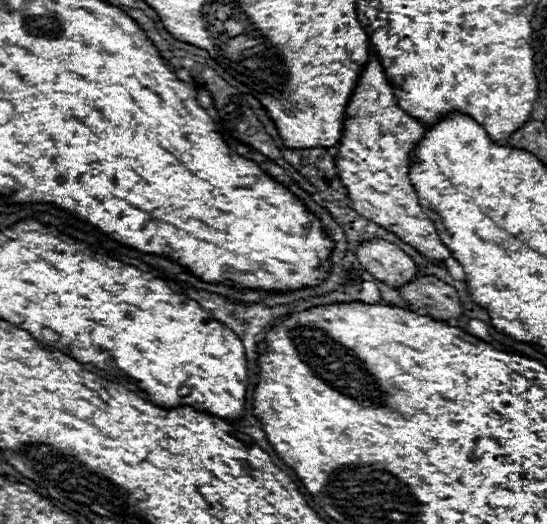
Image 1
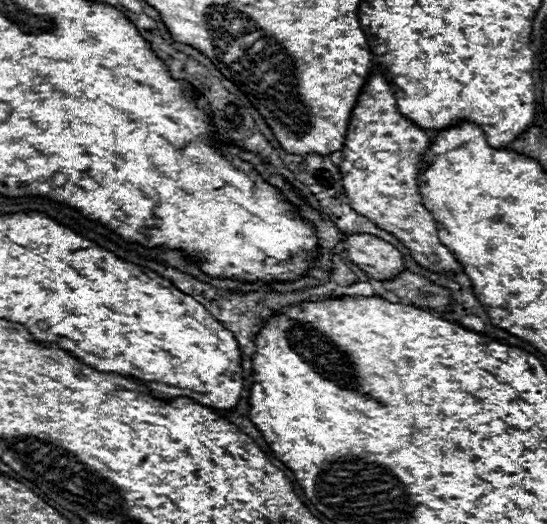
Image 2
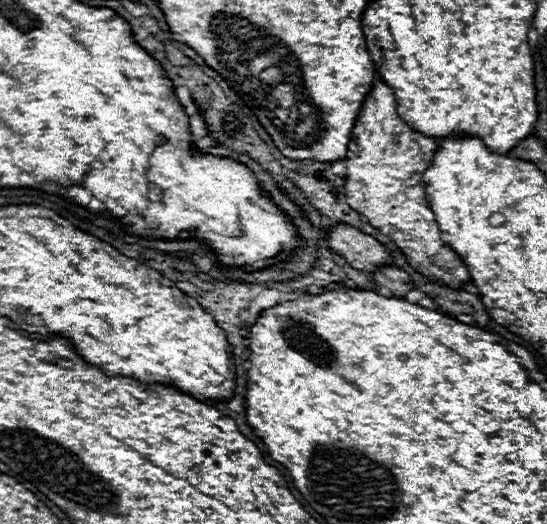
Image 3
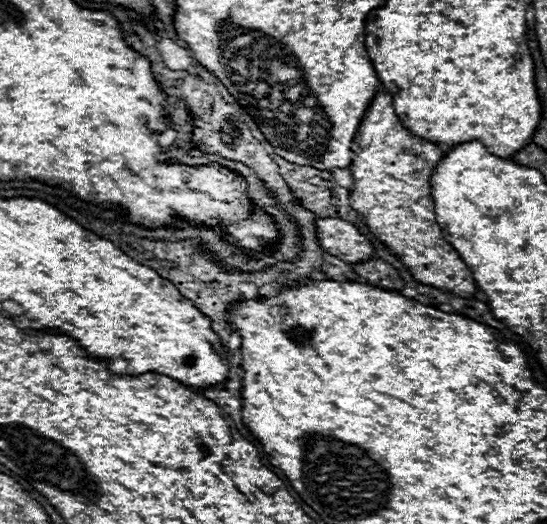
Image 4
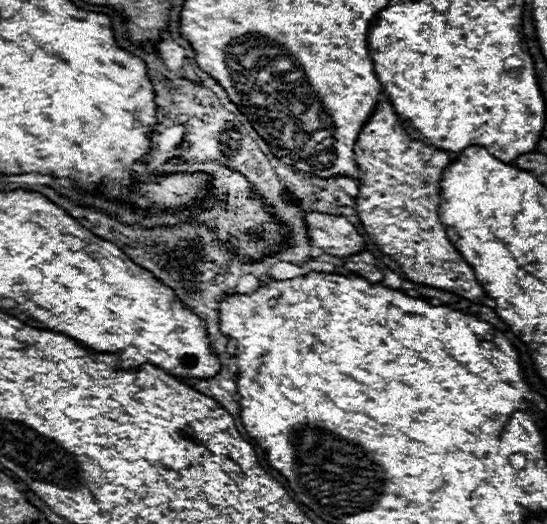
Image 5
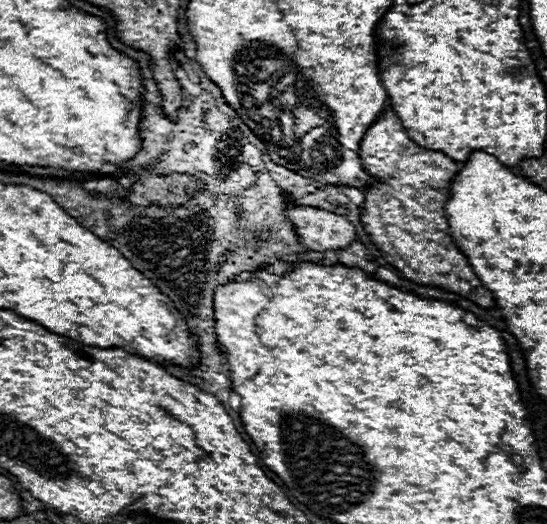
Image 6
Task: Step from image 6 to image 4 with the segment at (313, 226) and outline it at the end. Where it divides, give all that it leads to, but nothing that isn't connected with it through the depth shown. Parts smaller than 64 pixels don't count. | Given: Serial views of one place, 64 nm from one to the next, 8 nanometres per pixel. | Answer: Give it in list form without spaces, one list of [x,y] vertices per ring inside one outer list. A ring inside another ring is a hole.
[[[318,218],[316,226],[320,246],[346,264],[360,264],[368,258],[374,258],[372,242],[350,222],[342,218]]]

